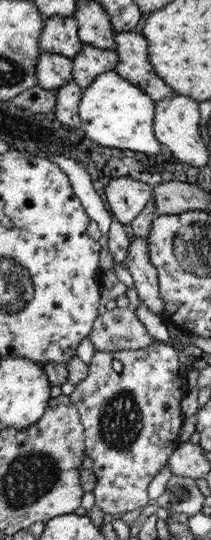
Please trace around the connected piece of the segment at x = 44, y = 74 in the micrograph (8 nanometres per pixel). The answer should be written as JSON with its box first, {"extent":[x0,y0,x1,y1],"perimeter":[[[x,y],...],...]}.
{"extent":[35,51,72,91],"perimeter":[[[42,51],[36,60],[35,72],[40,88],[56,91],[72,81],[72,62],[65,56]]]}

